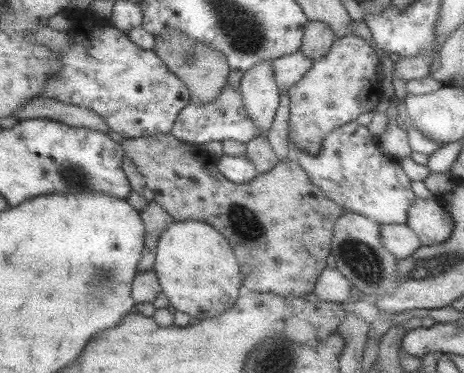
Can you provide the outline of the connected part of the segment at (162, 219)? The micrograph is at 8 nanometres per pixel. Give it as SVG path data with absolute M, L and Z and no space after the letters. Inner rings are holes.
M155 199L149 202L140 212L147 228L147 246L143 258L139 263L139 271L154 268L157 262L158 241L162 233L166 231L177 219L168 213Z

